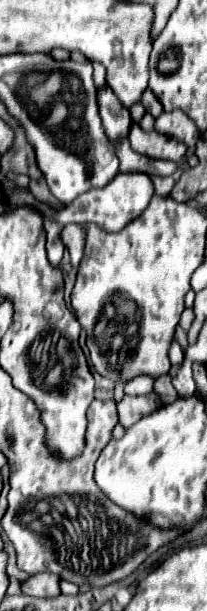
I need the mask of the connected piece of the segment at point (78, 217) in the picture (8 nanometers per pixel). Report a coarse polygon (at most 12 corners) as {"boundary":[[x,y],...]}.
{"boundary":[[118,173],[48,215],[120,231],[154,195],[148,175]]}

